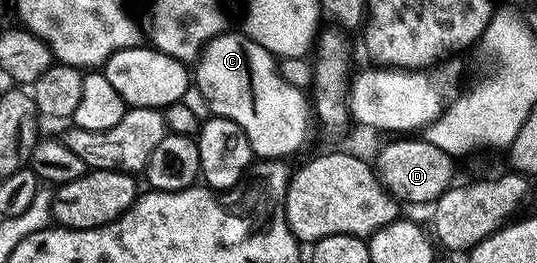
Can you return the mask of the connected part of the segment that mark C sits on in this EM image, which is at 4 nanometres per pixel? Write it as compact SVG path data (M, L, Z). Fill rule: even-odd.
M226 30L221 33L220 36L216 36L213 41L205 47L200 56L195 62L197 72L195 68L195 88L201 91L201 96L205 99L205 104L210 109L208 110L214 116L222 116L227 118L231 122L235 122L235 126L239 126L239 130L243 130L243 134L247 134L247 138L251 142L254 153L261 158L289 158L292 152L297 152L305 144L305 139L309 136L309 123L315 119L314 113L309 113L309 106L311 110L311 100L305 97L306 93L302 89L297 88L291 81L288 80L281 73L281 66L278 57L272 56L267 50L263 50L263 46L259 46L259 42L251 42L251 38L242 34L240 31L232 32L232 30Z

